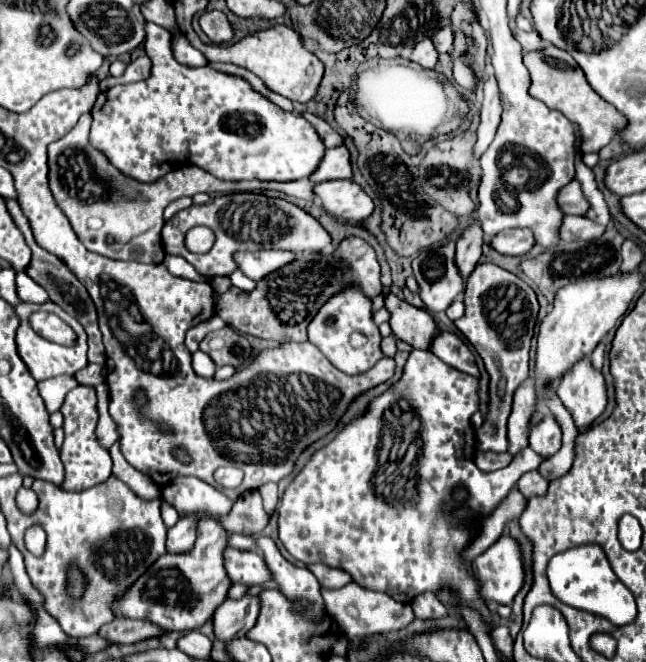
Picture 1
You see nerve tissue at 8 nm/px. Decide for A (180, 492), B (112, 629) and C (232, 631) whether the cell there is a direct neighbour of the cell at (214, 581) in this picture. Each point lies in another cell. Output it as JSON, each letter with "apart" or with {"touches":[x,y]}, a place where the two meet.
{"A":{"touches":[212,517]},"B":{"touches":[143,619]},"C":{"touches":[216,608]}}

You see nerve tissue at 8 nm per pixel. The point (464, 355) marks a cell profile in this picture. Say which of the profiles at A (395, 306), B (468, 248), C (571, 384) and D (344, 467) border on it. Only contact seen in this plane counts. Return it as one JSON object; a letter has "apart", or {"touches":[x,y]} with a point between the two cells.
{"A":{"touches":[432,338]},"B":"apart","C":"apart","D":{"touches":[451,366]}}

